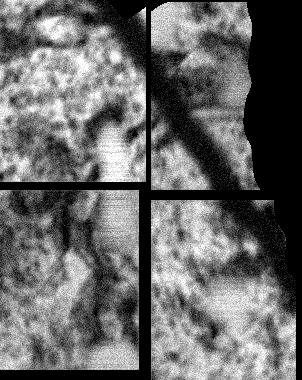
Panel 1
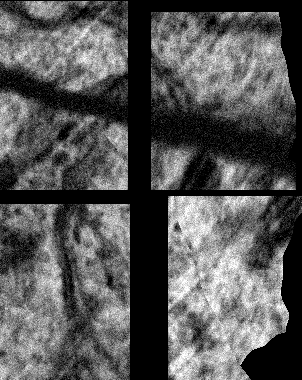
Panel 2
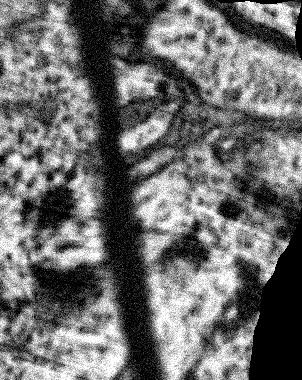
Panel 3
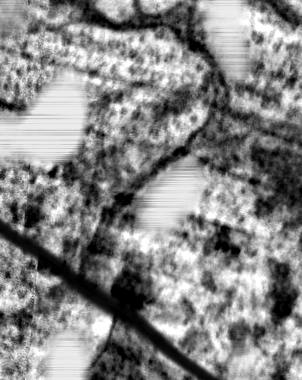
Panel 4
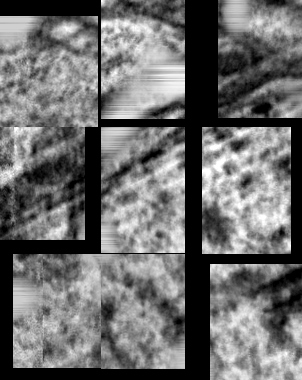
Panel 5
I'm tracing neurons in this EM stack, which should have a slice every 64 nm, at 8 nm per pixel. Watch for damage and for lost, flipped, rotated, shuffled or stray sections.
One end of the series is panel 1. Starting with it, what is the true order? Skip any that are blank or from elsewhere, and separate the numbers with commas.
1, 5, 2, 3, 4

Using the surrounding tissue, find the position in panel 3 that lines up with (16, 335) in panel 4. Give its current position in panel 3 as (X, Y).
(17, 370)

